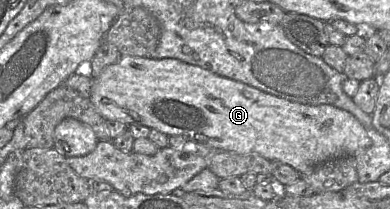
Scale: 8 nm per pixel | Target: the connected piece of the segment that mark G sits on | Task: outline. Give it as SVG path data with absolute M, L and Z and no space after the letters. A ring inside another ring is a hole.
M120 56L117 62L92 79L89 98L105 120L140 124L167 136L182 135L188 140L226 152L258 154L270 161L288 164L301 175L311 173L327 160L354 156L371 145L366 129L345 110L328 104L311 106L292 102L172 58Z

